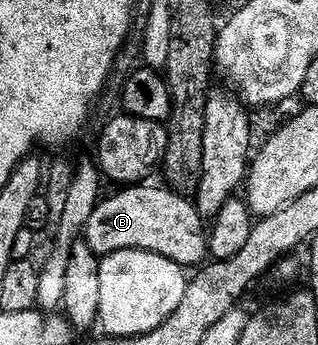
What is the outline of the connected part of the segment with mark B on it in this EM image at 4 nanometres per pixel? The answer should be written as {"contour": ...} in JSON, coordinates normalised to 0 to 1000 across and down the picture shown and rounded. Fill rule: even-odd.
{"contour":[[[443,530],[381,545],[365,554],[377,559],[330,583],[324,574],[258,658],[270,719],[318,748],[371,728],[443,722],[509,739],[569,774],[638,771],[648,757],[648,699],[638,684],[629,690],[635,632],[626,612],[588,568],[522,542],[506,545],[487,548],[478,530]]]}

